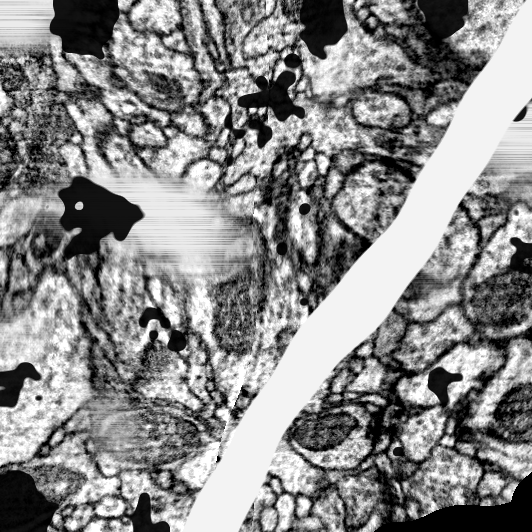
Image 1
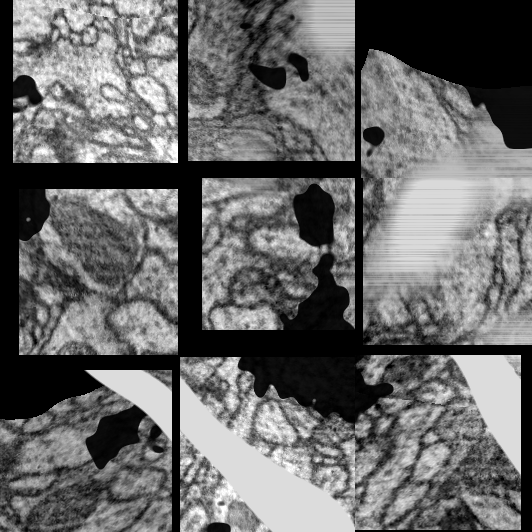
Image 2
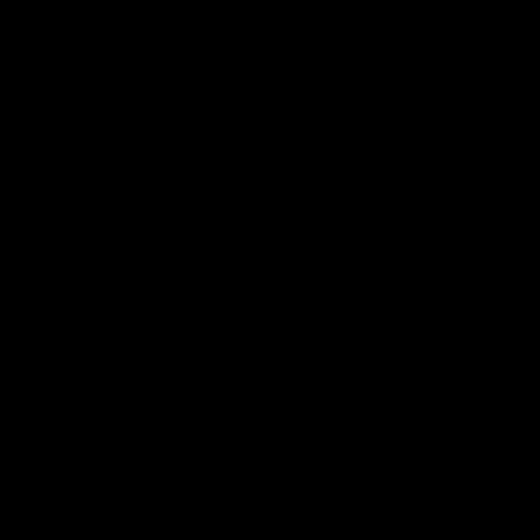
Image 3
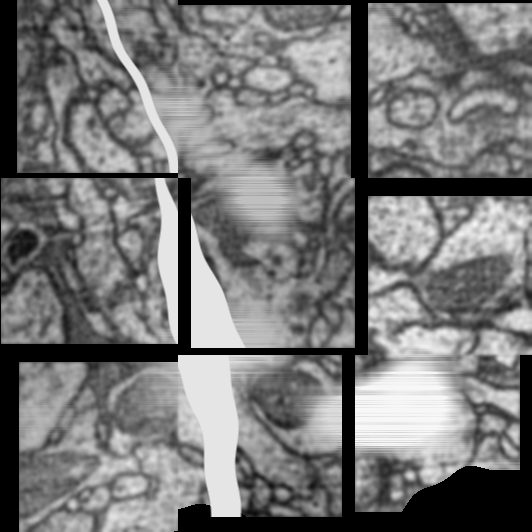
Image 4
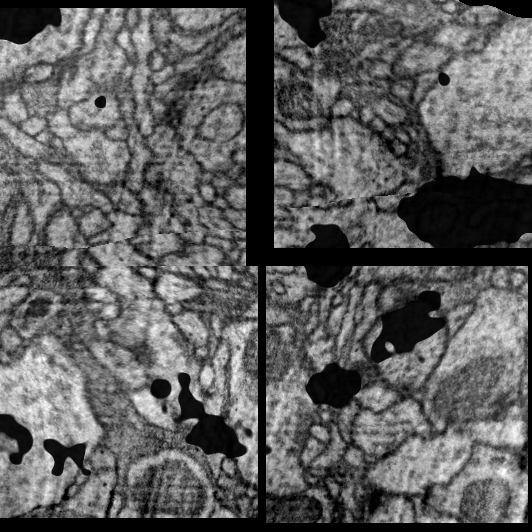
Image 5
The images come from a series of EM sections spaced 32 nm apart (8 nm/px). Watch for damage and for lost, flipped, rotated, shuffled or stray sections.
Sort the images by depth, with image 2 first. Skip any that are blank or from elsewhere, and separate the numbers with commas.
2, 1, 4, 5

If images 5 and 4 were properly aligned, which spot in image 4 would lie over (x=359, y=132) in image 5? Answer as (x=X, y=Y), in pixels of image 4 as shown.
(x=377, y=24)

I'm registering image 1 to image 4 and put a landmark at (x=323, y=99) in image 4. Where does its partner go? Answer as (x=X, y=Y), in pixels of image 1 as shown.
(x=317, y=96)

